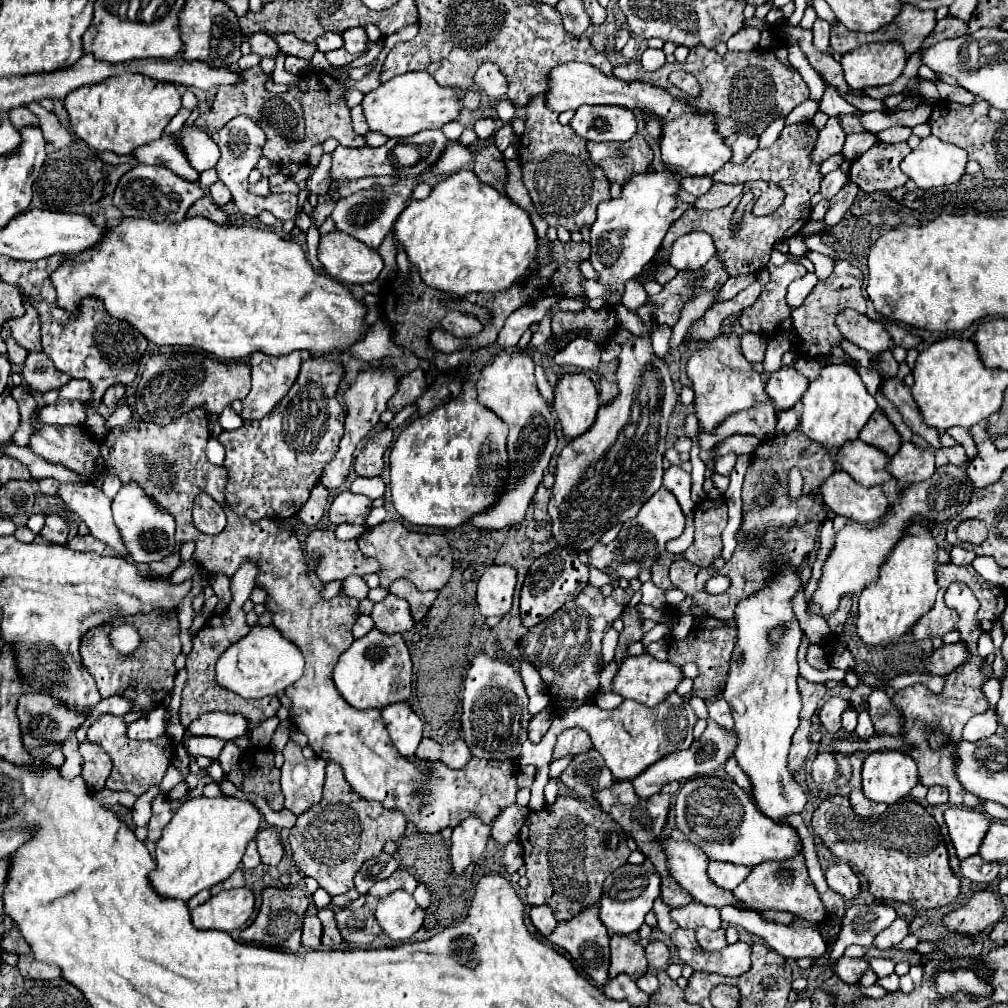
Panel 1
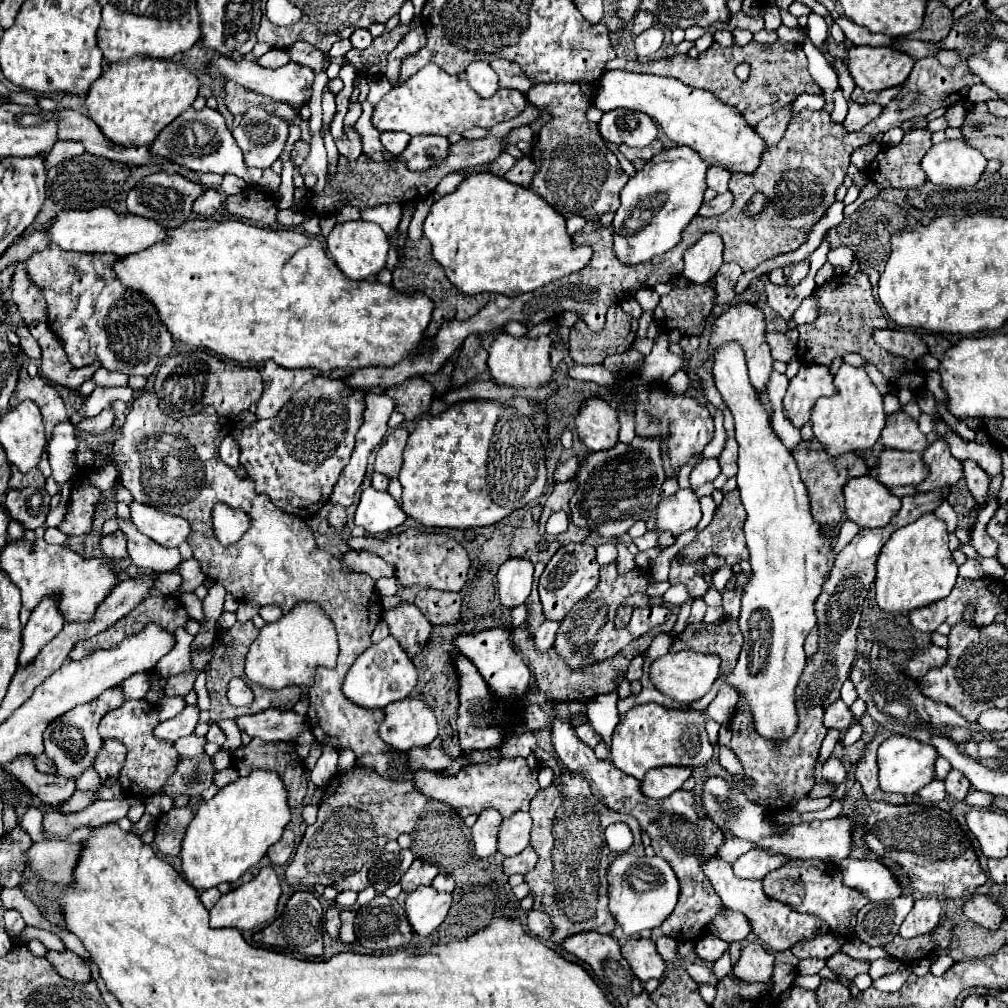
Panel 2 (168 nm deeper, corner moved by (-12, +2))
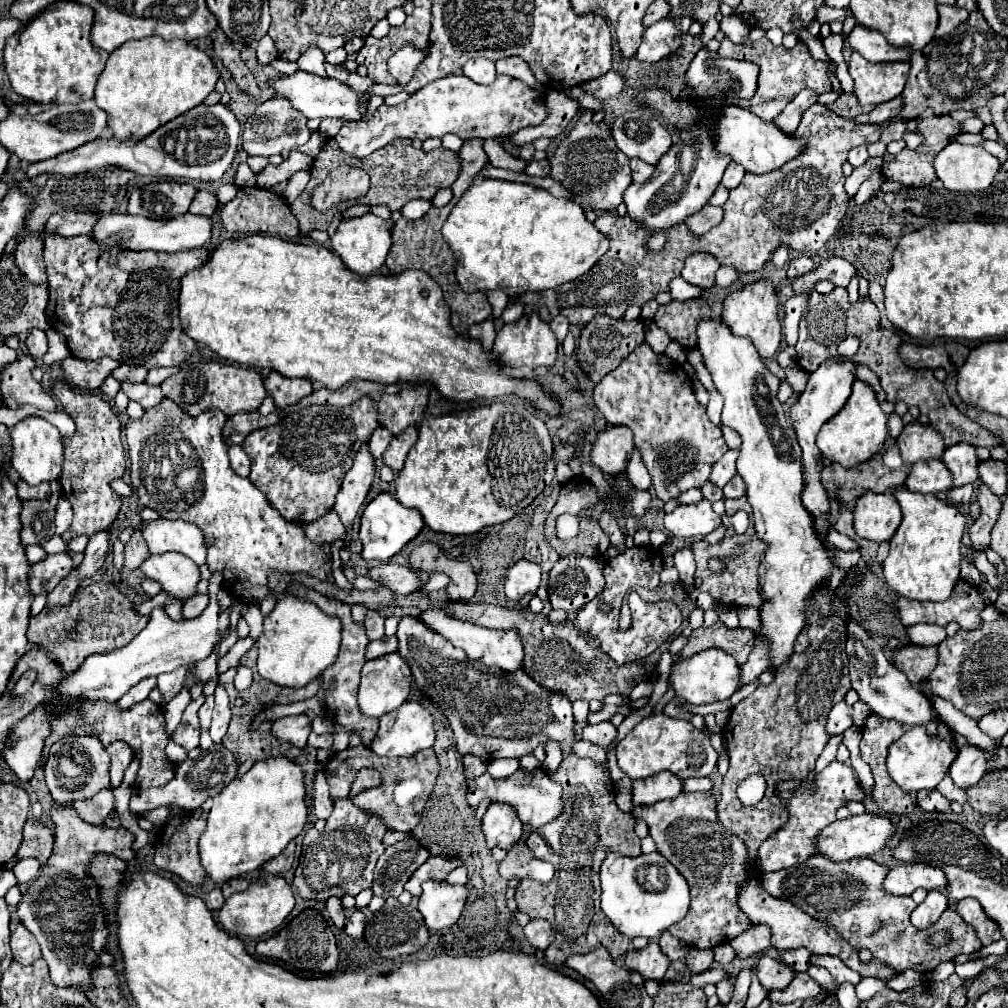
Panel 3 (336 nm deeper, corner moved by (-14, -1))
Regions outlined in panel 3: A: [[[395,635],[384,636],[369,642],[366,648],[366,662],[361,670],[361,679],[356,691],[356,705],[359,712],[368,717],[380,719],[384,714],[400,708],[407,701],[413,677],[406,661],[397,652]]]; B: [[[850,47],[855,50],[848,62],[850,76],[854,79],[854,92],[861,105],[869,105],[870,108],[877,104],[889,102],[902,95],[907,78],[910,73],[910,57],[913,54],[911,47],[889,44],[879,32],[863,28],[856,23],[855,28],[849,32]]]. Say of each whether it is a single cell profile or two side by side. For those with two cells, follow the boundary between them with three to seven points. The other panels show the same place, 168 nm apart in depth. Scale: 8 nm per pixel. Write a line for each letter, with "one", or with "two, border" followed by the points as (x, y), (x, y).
A: two, border (396, 651), (390, 651), (367, 659)
B: two, border (855, 51), (861, 53), (872, 62), (908, 61)

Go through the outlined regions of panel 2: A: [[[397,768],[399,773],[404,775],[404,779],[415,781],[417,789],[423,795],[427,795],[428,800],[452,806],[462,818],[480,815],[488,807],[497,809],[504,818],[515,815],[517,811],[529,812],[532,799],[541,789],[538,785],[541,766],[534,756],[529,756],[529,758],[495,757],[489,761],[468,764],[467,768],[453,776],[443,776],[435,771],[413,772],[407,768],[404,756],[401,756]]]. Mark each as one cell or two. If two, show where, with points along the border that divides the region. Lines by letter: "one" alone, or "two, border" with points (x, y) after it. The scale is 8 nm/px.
A: one

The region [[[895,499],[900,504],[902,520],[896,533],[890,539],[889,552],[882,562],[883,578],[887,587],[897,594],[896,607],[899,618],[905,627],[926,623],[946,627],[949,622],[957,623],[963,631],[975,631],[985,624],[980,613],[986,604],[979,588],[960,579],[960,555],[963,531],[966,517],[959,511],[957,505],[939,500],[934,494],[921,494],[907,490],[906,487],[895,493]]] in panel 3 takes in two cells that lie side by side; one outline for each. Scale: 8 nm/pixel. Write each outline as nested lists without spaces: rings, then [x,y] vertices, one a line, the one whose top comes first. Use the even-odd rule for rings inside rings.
[[[906,487],[895,493],[902,520],[890,539],[889,552],[882,562],[883,578],[897,597],[919,602],[944,602],[960,579],[960,555],[966,517],[957,505],[939,500],[934,494],[921,494]]]
[[[958,579],[950,598],[944,602],[919,602],[897,597],[896,607],[899,611],[900,621],[905,627],[914,626],[920,622],[946,627],[949,622],[953,621],[963,631],[975,631],[975,629],[983,628],[983,624],[985,624],[980,613],[986,608],[986,604],[984,604],[984,598],[982,598],[979,588],[962,579]]]

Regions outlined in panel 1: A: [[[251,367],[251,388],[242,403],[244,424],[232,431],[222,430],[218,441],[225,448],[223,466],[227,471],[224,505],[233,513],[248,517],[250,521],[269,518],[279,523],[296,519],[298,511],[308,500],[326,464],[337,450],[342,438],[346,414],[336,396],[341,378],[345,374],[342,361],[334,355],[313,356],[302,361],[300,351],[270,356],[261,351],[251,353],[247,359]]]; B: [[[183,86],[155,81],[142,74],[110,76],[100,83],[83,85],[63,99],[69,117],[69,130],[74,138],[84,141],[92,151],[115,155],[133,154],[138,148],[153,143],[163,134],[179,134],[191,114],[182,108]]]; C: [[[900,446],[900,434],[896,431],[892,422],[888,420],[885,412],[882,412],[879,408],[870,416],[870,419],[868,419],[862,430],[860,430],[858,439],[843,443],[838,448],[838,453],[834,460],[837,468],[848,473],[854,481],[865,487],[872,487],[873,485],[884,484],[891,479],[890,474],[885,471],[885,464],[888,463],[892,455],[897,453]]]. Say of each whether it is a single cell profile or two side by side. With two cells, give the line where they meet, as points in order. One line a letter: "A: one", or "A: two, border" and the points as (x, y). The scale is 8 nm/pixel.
A: two, border (302, 361), (297, 377), (279, 402), (262, 418), (245, 421)
B: two, border (181, 108), (166, 123), (162, 131), (163, 133)
C: two, border (858, 438), (879, 448), (889, 457)

